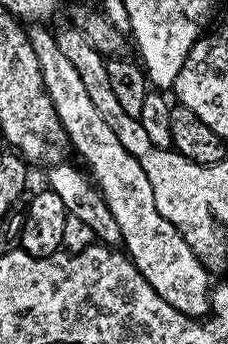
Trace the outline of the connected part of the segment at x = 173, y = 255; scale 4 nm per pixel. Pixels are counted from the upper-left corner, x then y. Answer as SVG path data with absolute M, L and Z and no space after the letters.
M34 24L28 30L30 43L40 64L44 88L56 108L63 135L68 142L70 138L75 152L82 157L81 165L96 183L102 199L116 218L125 253L140 276L144 276L144 280L148 280L148 284L152 284L155 292L168 300L176 312L187 314L189 318L205 319L212 310L212 281L206 275L209 274L207 267L194 255L192 248L188 248L178 229L168 224L160 212L156 212L152 184L148 184L148 176L144 168L140 168L140 160L136 160L136 156L132 156L132 152L128 152L120 140L116 140L116 132L108 128L104 116L100 116L92 105L92 99L84 89L76 68L72 68L64 52L60 52L57 37L46 29L45 25Z

